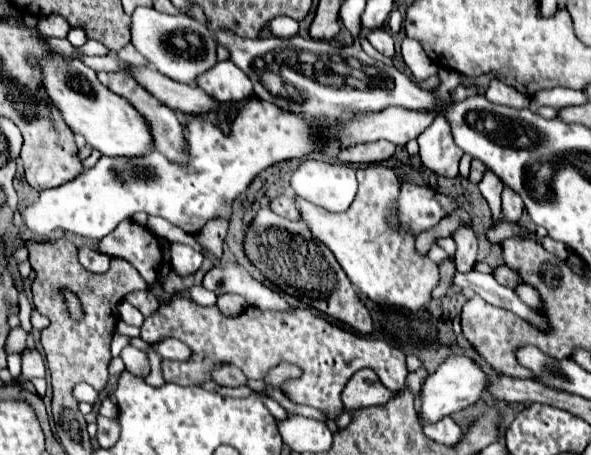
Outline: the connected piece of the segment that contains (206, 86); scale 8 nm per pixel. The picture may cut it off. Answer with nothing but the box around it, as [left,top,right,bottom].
[197,60,253,102]

